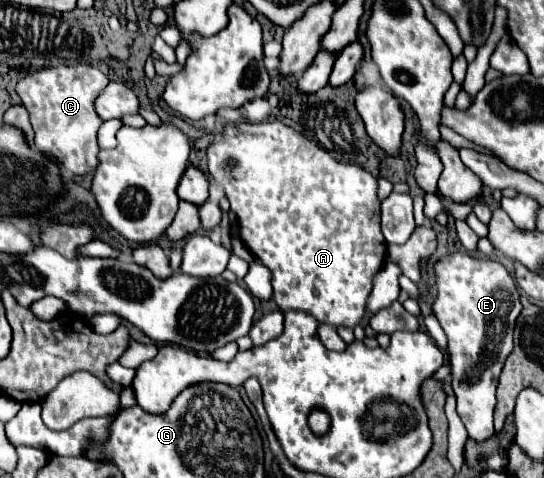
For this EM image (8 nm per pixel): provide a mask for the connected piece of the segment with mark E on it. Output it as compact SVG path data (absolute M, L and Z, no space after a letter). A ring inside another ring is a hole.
M456 251L434 263L436 299L430 303L440 327L448 339L450 385L458 399L458 413L466 425L468 437L484 441L494 435L496 385L506 357L514 345L514 325L522 311L516 279L508 269L488 257L474 257Z

